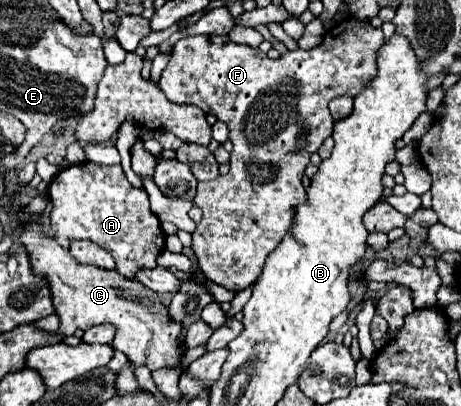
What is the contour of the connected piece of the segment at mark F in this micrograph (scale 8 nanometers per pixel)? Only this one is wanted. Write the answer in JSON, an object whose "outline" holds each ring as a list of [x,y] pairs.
{"outline":[[[353,16],[327,30],[321,44],[311,50],[289,50],[277,60],[271,60],[259,48],[235,44],[229,36],[219,34],[185,36],[175,44],[161,74],[159,88],[165,92],[167,100],[175,104],[195,104],[205,114],[213,114],[217,120],[225,122],[229,128],[229,140],[233,142],[231,170],[215,180],[199,182],[197,196],[193,200],[201,208],[203,220],[193,232],[191,248],[199,260],[201,272],[211,282],[217,282],[227,290],[241,292],[259,278],[267,254],[281,244],[293,224],[293,208],[305,202],[305,188],[301,180],[303,170],[309,164],[309,156],[317,152],[323,140],[333,132],[327,108],[329,100],[343,94],[355,96],[365,88],[373,74],[377,74],[375,56],[381,44],[381,28],[373,28],[369,22]]]}

